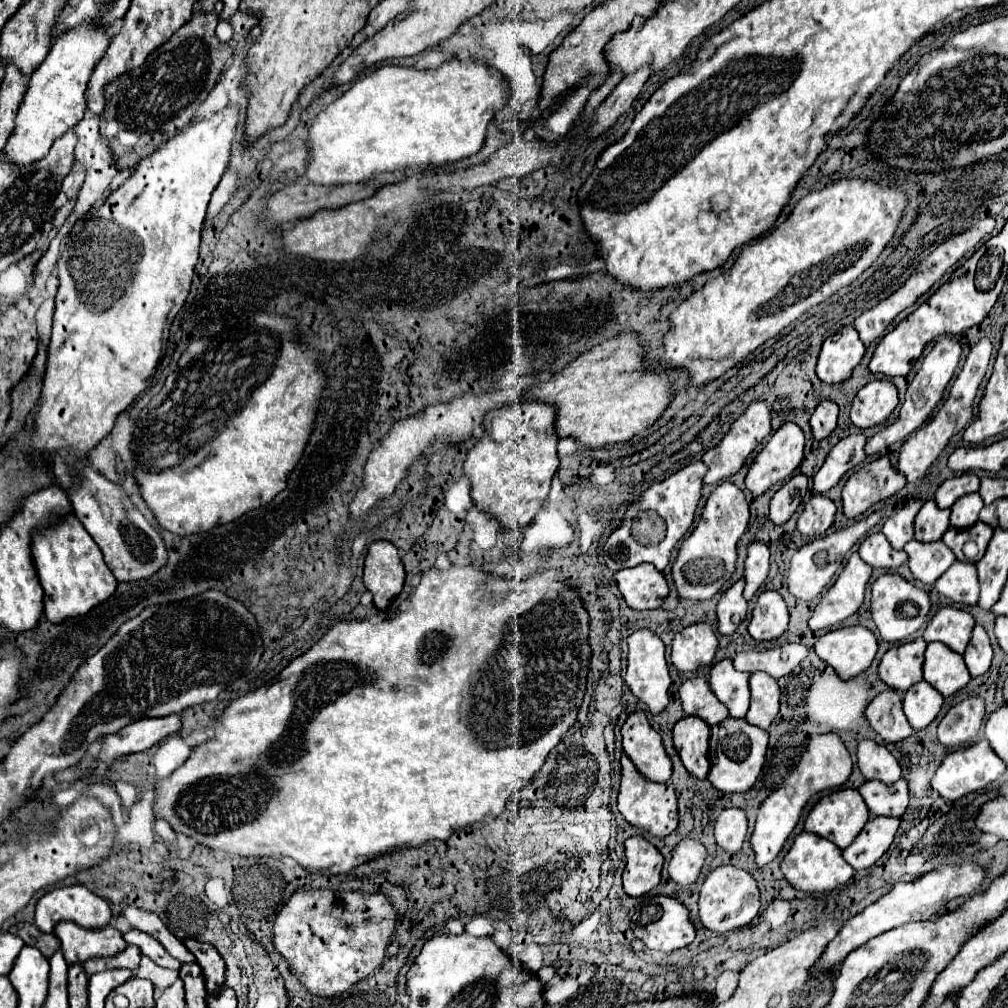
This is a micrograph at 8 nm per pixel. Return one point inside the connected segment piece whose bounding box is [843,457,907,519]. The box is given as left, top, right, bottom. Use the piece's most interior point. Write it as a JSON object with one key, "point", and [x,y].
{"point":[877,481]}

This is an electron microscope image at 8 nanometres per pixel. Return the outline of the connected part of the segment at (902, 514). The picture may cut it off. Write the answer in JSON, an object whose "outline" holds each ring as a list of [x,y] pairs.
{"outline":[[[915,501],[911,505],[905,505],[901,509],[897,509],[885,523],[883,523],[883,533],[887,537],[887,541],[895,547],[895,549],[903,549],[907,541],[913,539],[913,521],[915,515],[919,513],[923,501]]]}

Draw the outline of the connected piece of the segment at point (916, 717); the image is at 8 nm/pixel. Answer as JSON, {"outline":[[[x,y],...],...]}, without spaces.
{"outline":[[[925,681],[915,683],[903,695],[903,711],[913,729],[925,729],[941,711],[943,697]]]}

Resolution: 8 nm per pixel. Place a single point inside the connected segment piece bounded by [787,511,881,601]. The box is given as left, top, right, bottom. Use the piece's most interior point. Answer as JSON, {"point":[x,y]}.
{"point":[811,570]}

